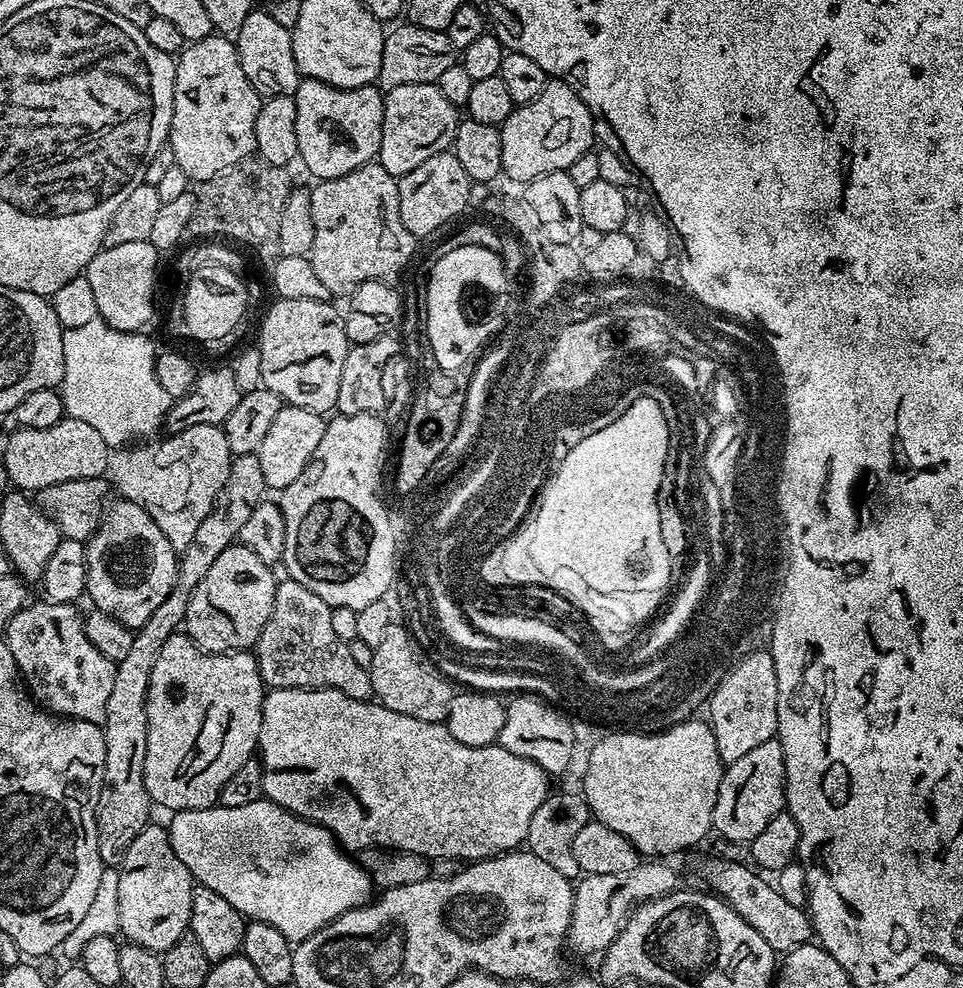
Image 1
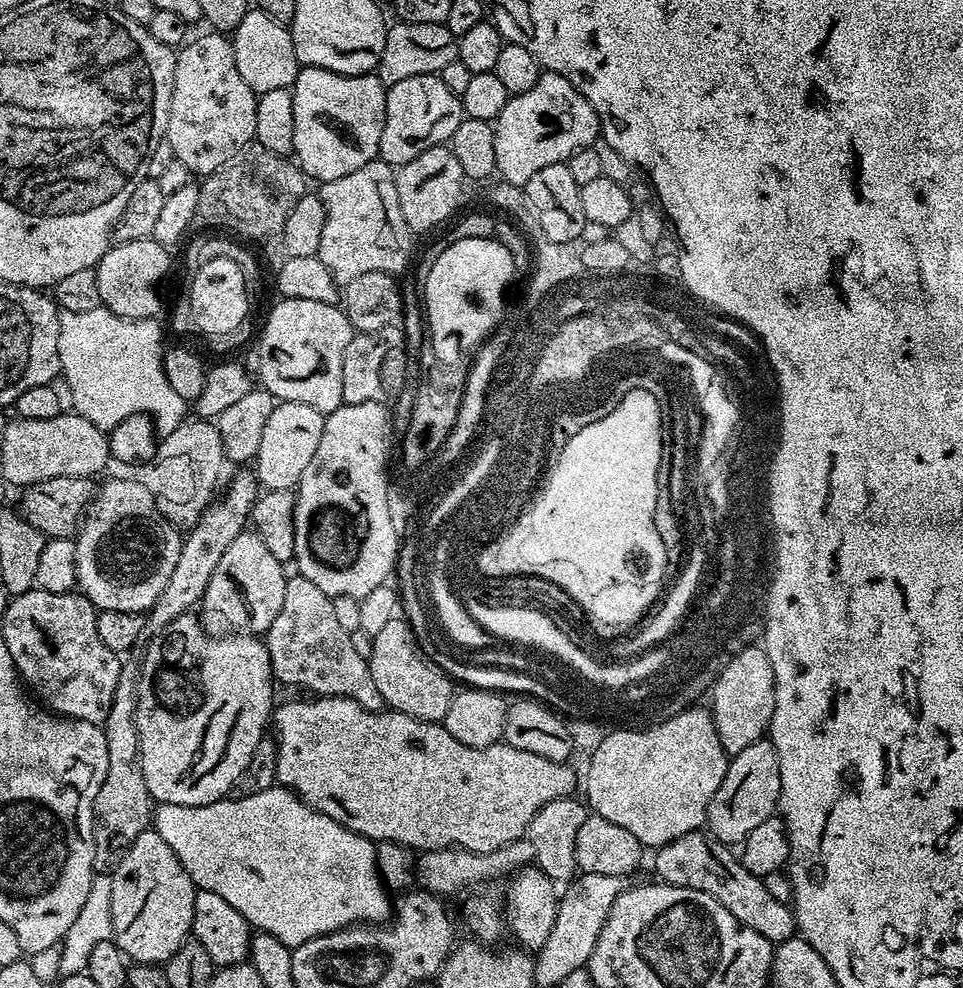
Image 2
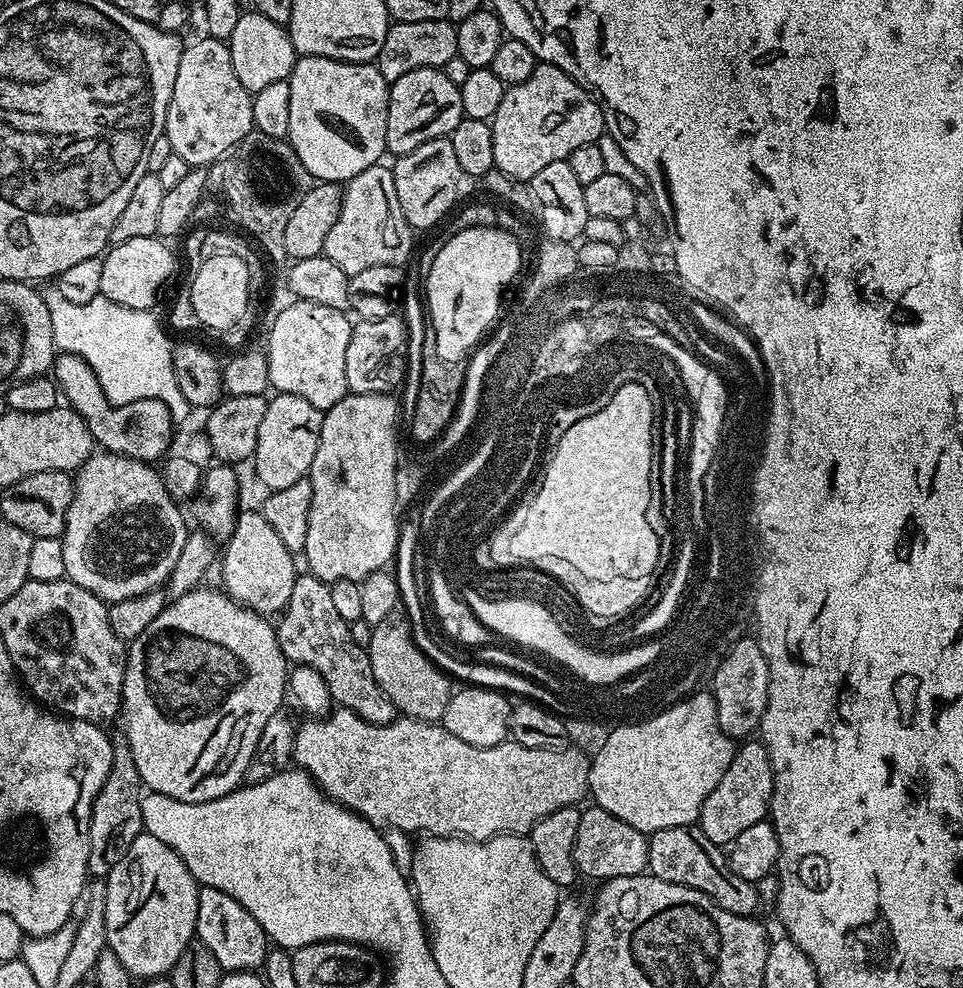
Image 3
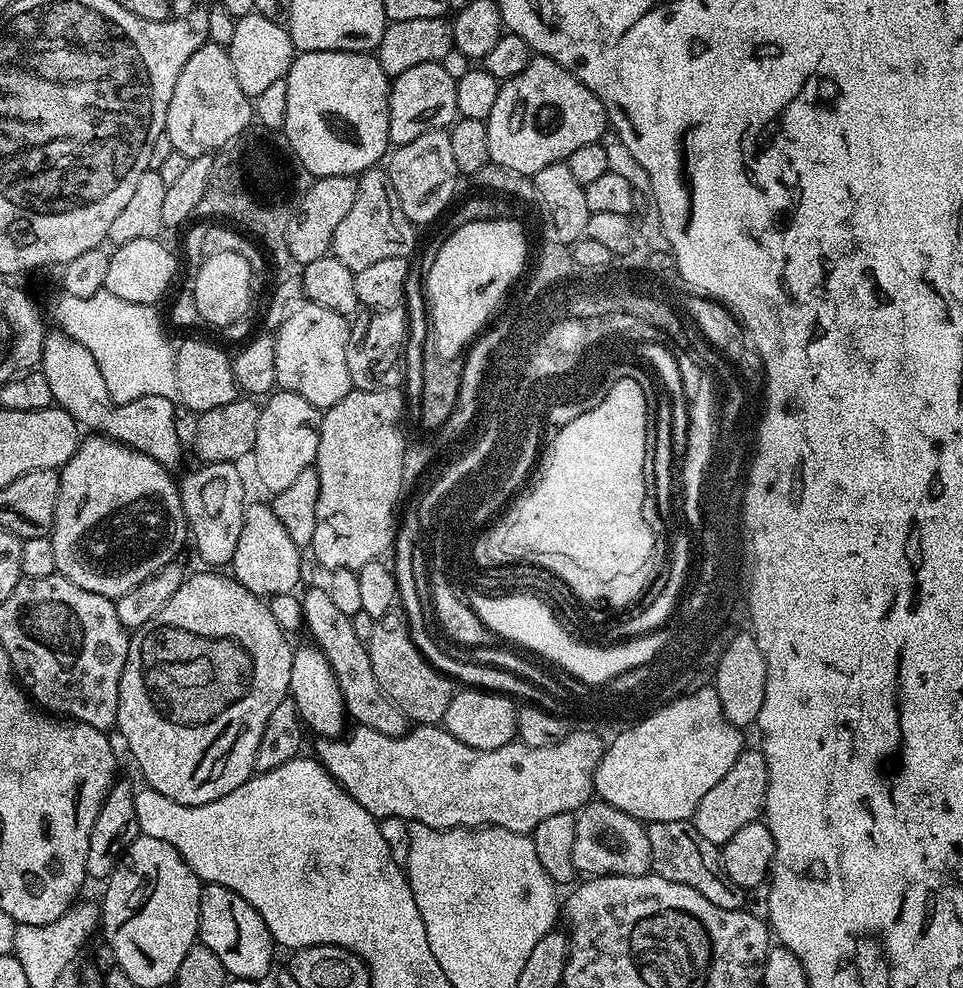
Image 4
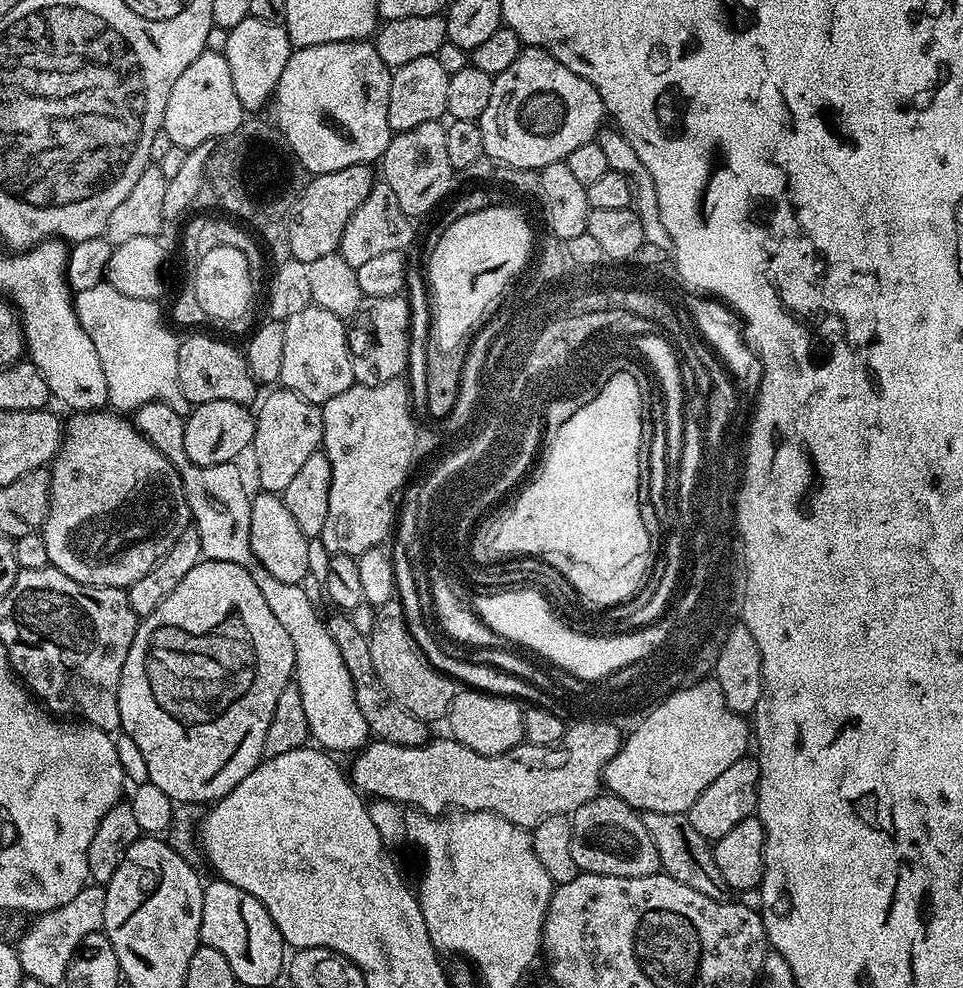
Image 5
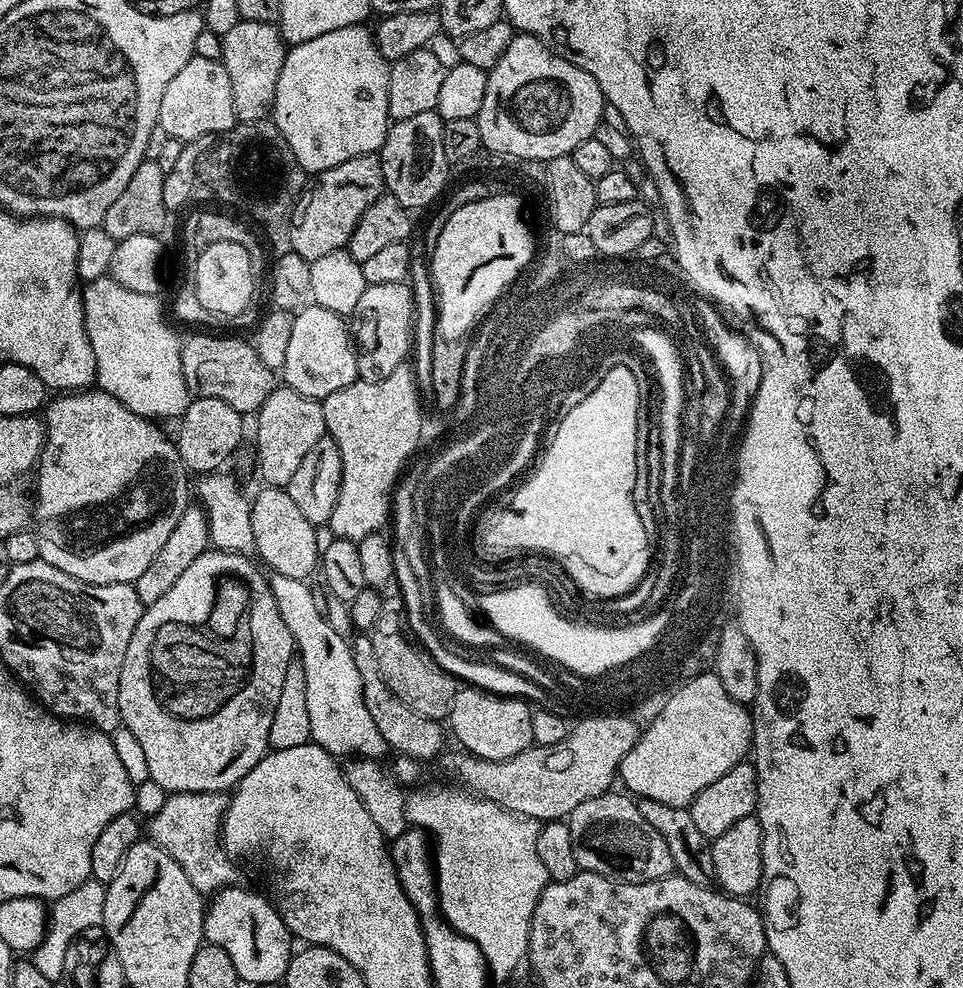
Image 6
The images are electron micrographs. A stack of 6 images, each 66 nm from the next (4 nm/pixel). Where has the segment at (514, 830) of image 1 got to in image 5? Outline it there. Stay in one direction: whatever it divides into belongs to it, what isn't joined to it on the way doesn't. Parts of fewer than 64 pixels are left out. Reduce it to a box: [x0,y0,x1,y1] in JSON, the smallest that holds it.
[350,722,622,830]

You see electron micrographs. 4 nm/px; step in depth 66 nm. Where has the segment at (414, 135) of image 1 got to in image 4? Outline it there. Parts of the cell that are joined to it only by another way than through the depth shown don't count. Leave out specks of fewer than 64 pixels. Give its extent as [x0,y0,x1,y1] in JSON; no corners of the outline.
[388,62,458,145]

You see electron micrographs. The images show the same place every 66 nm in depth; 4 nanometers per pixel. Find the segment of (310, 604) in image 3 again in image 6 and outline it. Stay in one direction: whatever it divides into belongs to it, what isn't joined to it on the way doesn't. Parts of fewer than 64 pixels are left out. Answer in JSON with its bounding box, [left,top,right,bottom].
[351,634,445,762]

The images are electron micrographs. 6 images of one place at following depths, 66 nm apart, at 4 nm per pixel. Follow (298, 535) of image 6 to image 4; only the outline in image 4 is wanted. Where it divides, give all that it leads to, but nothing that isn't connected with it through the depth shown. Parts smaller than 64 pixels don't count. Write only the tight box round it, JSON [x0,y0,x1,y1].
[230,503,301,598]

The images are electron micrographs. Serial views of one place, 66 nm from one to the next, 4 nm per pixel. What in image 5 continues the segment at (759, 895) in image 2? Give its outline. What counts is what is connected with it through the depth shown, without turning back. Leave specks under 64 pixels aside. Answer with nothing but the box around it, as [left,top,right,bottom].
[643,812,729,899]

